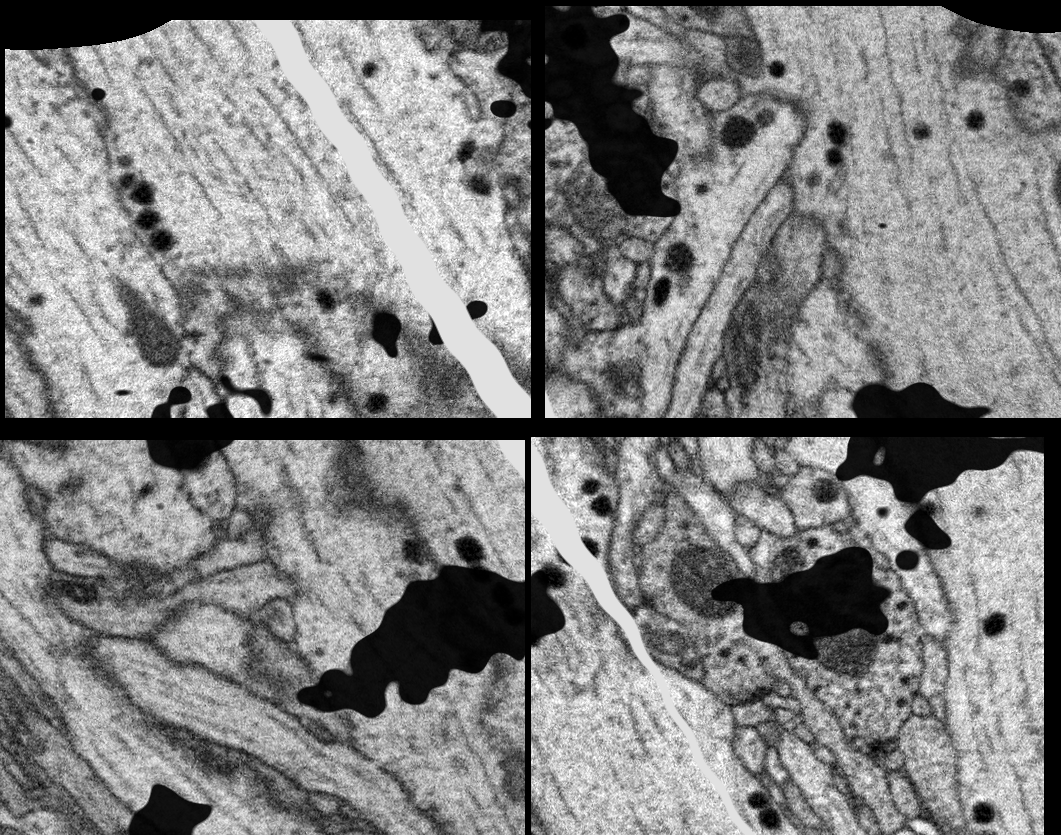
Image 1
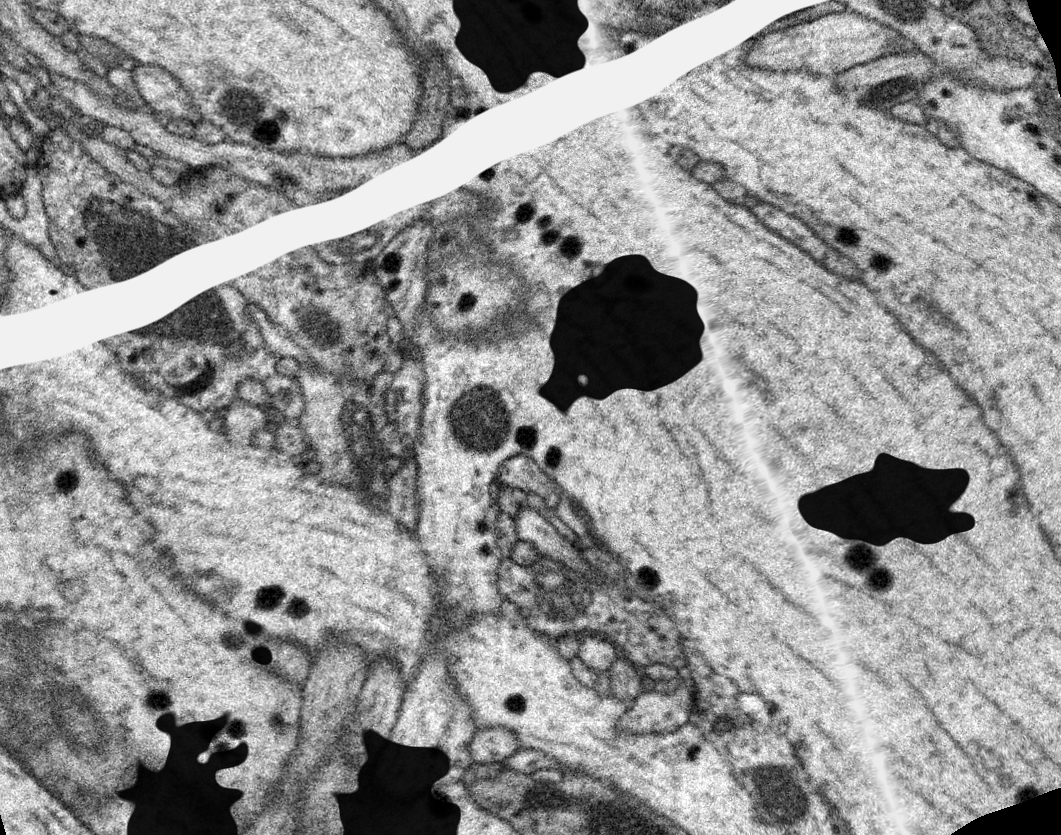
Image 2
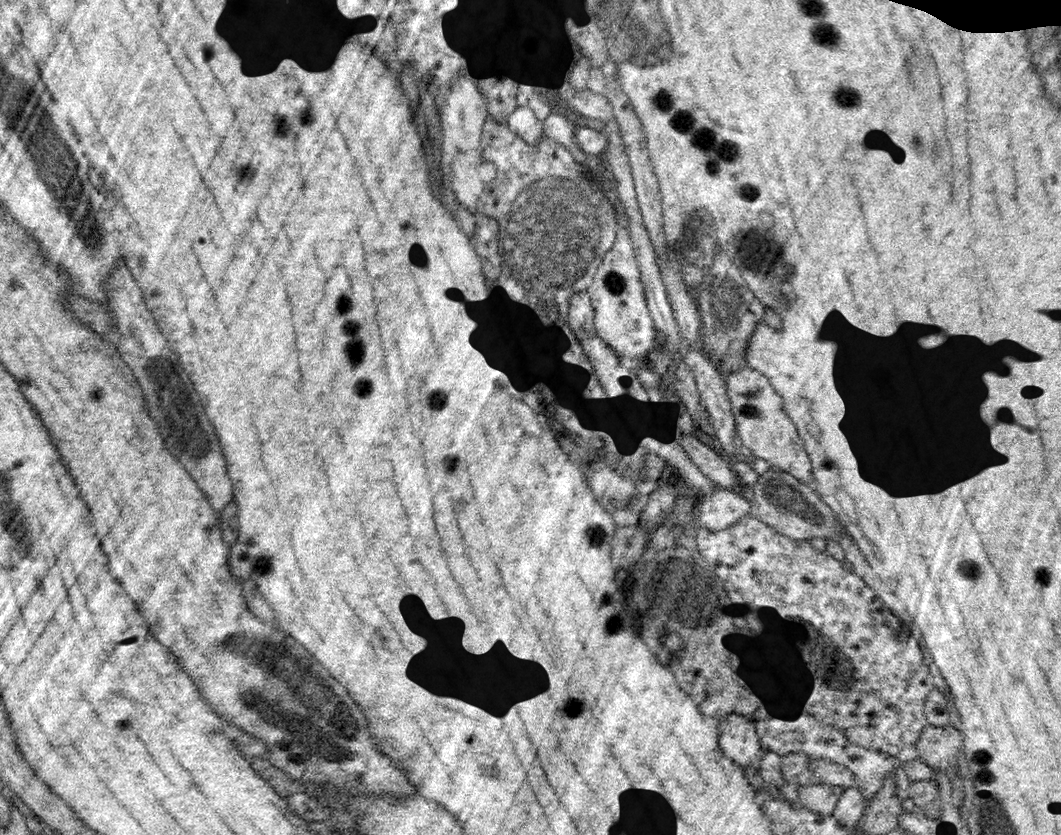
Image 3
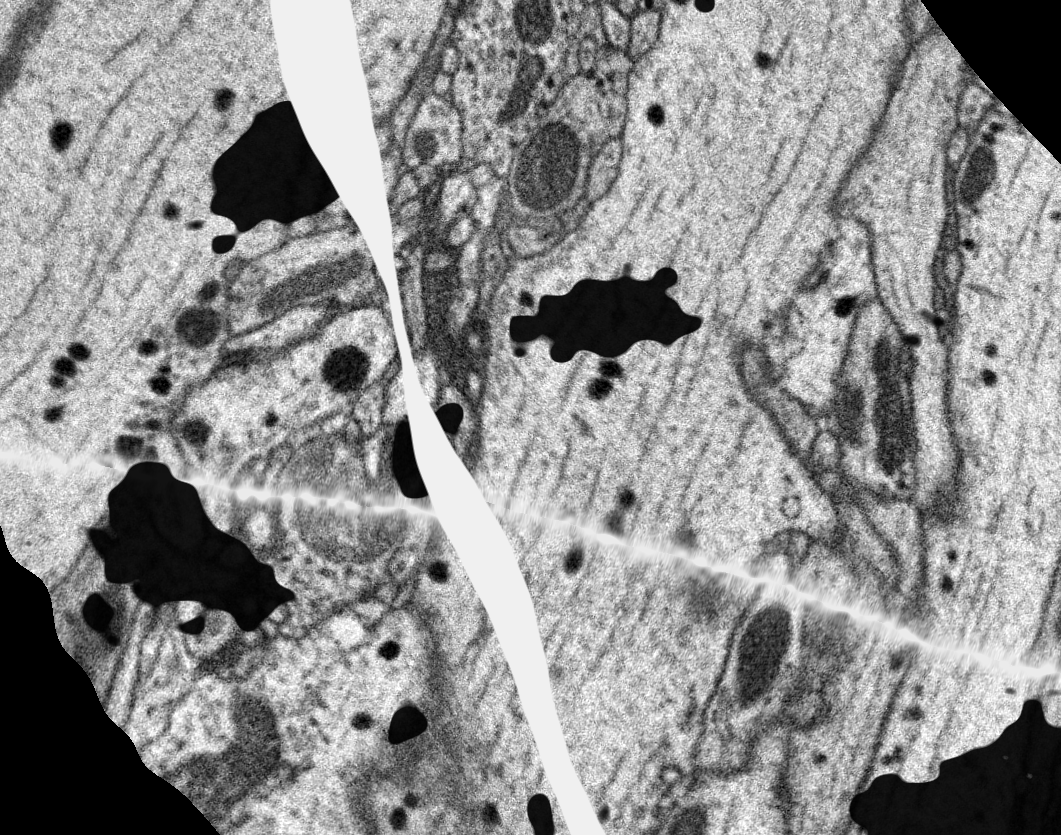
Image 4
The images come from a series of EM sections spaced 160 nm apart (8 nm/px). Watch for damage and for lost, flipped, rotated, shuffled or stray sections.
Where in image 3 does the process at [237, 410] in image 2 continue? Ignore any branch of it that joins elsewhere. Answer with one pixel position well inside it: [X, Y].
[782, 502]

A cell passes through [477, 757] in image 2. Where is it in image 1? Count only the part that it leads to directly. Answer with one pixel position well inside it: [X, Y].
[720, 94]

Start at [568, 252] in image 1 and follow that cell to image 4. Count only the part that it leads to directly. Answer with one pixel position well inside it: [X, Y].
[415, 545]

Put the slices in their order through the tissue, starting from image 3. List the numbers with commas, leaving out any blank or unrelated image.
3, 4, 1, 2

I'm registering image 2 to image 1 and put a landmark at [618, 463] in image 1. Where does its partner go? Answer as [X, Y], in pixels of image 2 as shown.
[429, 384]

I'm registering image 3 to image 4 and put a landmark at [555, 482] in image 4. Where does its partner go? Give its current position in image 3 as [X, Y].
[429, 398]

